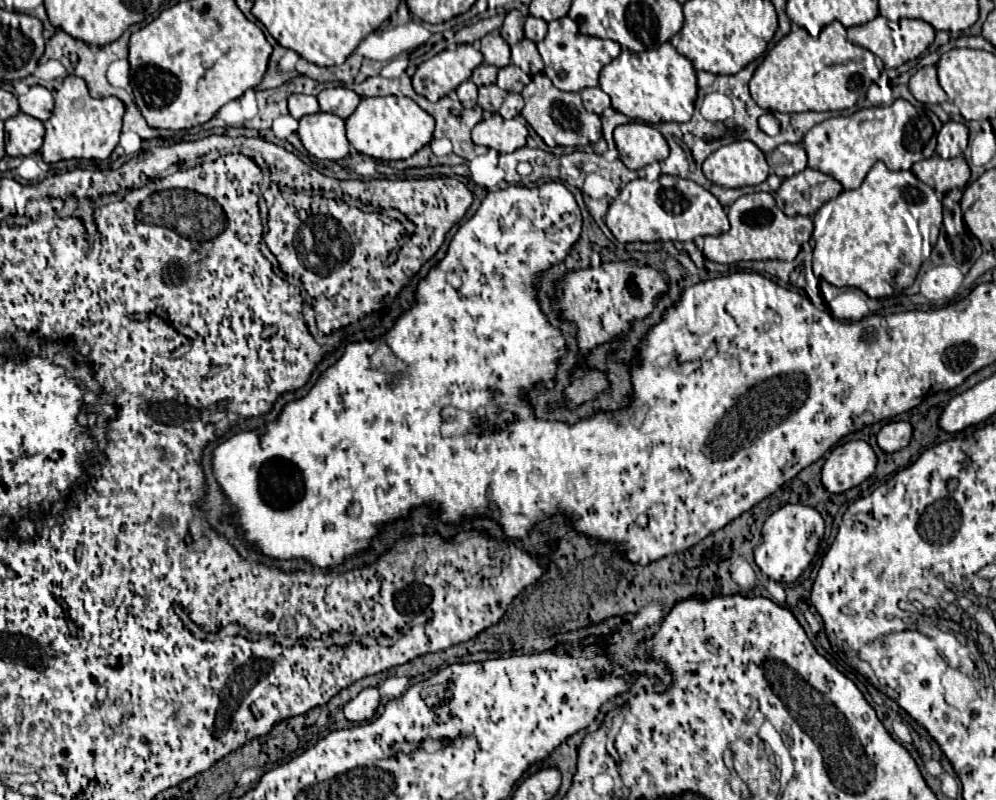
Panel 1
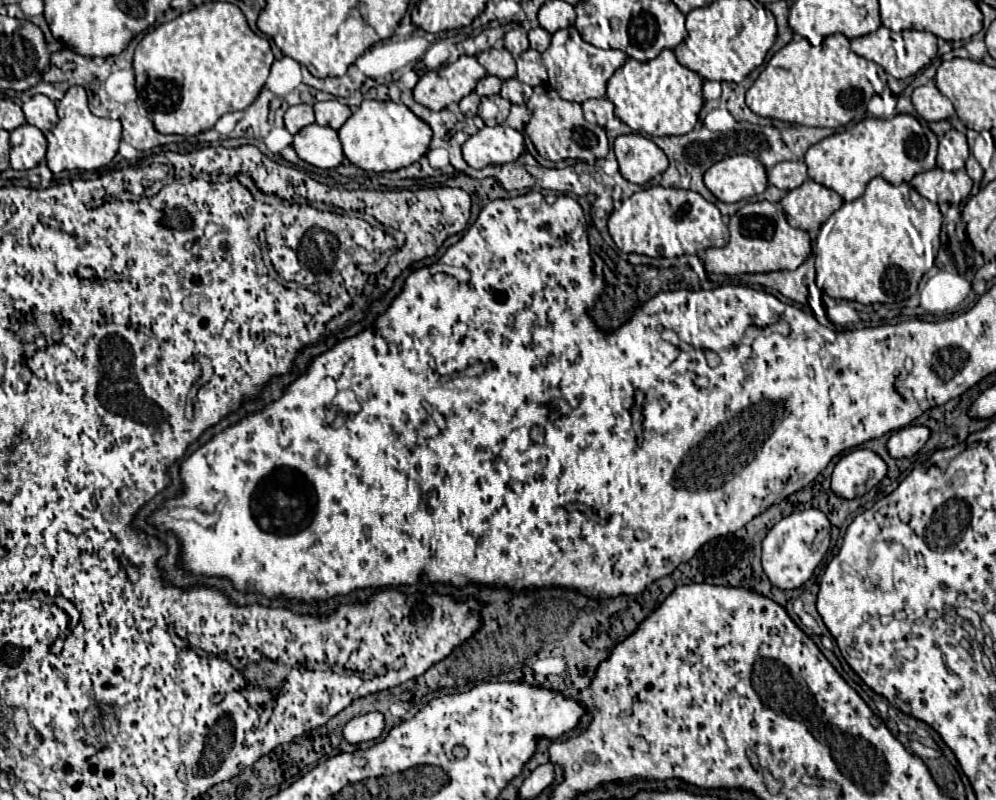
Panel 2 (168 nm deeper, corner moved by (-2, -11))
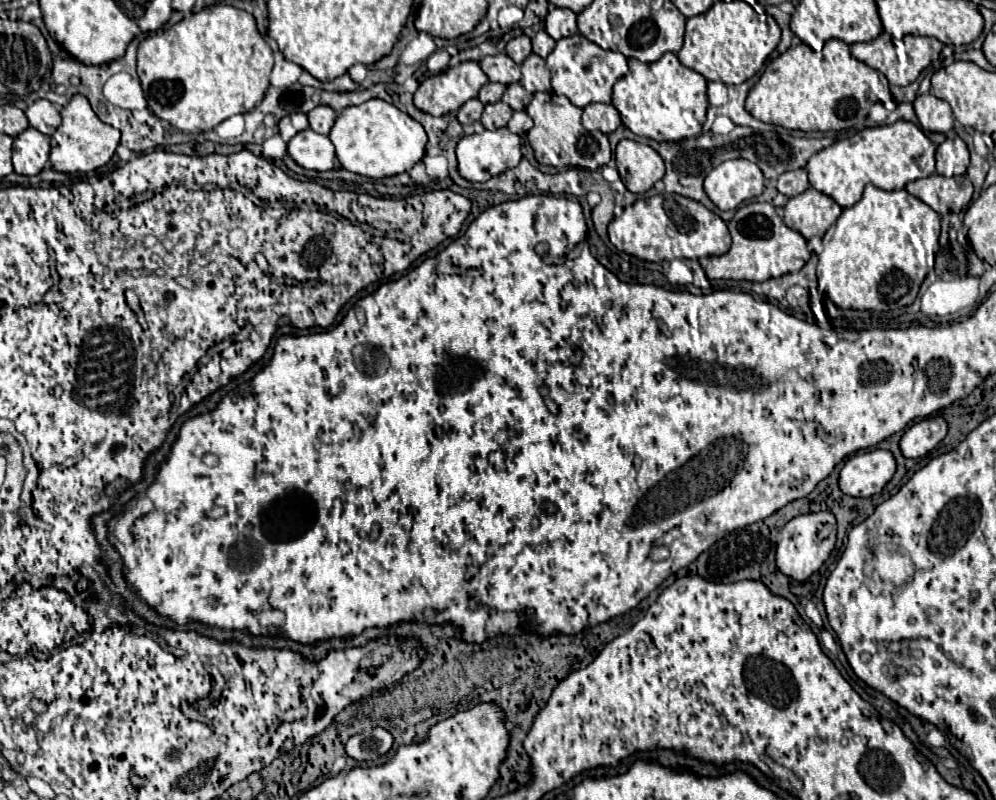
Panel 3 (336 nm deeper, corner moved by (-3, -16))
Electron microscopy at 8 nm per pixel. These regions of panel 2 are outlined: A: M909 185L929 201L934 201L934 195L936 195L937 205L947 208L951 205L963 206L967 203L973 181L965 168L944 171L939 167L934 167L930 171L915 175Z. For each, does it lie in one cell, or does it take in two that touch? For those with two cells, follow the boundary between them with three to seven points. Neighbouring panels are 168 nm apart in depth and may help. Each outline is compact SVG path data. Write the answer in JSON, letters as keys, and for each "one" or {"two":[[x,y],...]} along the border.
{"A":"one"}

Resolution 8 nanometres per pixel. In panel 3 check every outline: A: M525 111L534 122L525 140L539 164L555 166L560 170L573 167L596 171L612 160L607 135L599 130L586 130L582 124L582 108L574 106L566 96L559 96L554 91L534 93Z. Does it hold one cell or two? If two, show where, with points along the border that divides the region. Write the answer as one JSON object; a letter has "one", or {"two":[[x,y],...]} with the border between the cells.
{"A":"one"}

